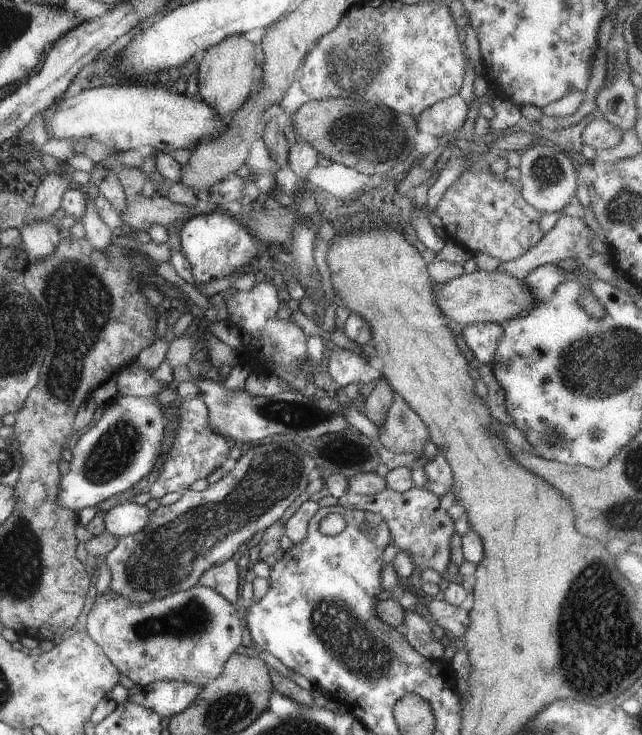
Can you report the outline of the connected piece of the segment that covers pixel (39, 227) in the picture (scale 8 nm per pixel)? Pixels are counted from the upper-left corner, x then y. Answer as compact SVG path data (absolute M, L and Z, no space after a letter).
M34 220L29 221L19 229L24 246L28 250L28 261L44 260L46 256L50 256L56 246L60 242L59 229L50 222L50 220Z

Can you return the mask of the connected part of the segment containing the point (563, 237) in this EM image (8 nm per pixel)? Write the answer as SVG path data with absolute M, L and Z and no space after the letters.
M561 212L562 216L556 220L556 224L548 234L544 235L543 238L538 242L536 247L528 250L526 254L519 258L513 259L512 261L505 261L500 265L498 271L503 274L515 277L518 281L522 281L530 272L533 272L537 267L559 263L563 259L576 258L580 260L580 264L585 269L592 268L592 272L597 274L598 279L604 280L614 287L617 287L619 276L612 269L612 266L600 254L592 251L590 245L590 230L584 220L580 218L565 216Z

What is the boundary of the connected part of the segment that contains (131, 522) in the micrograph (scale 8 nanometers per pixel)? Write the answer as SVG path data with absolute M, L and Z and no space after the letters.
M128 500L105 512L105 528L116 537L136 534L148 524L150 510L146 505L139 505L133 500Z

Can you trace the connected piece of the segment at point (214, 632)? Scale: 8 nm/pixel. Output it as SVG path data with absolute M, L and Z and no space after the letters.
M202 585L152 600L142 606L109 589L104 594L96 595L84 628L90 638L103 648L112 664L137 687L164 680L192 682L203 687L224 672L224 664L236 653L242 642L242 626L235 604L228 602L216 590Z

